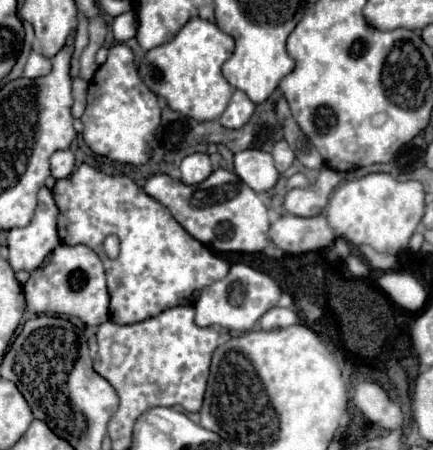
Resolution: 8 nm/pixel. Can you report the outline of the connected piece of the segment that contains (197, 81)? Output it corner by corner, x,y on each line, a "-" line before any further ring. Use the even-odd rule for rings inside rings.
190,19
180,33
160,47
150,49
140,61
140,77
142,81
160,97
168,101
168,105
184,113
196,121
214,121
218,119
230,97
232,87
222,77
222,65
234,51
234,39
222,33
214,23
202,19

